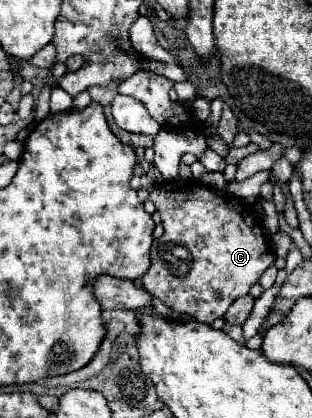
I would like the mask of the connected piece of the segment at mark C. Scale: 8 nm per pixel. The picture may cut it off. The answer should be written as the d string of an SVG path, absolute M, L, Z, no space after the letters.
M194 180L160 182L150 192L150 200L162 216L164 234L152 244L152 264L142 276L142 286L166 306L170 306L174 312L210 324L212 320L222 318L238 296L248 294L250 286L260 280L266 268L274 266L276 256L272 250L272 242L262 226L262 220L244 202L232 200L230 196L222 196Z

